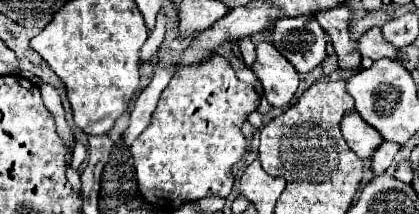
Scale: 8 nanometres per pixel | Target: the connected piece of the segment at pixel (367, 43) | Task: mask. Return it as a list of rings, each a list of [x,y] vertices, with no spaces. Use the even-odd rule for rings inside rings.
[[[380,28],[368,30],[366,34],[360,36],[358,42],[360,42],[360,44],[358,44],[358,50],[360,50],[362,56],[368,56],[368,58],[372,58],[372,60],[392,58],[392,60],[402,62],[402,58],[400,58],[400,56],[402,56],[402,54],[400,54],[400,48],[392,46],[390,42],[386,42]]]

